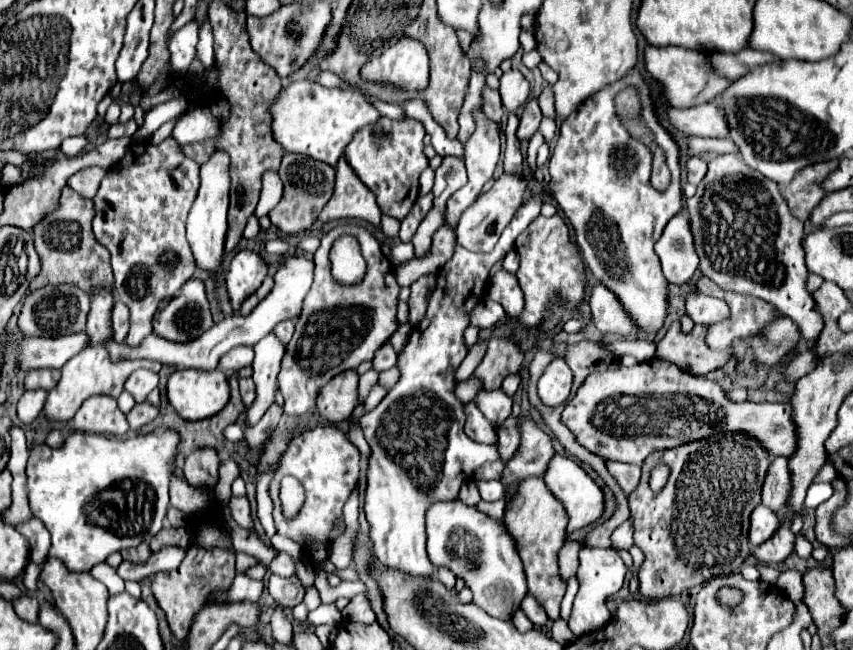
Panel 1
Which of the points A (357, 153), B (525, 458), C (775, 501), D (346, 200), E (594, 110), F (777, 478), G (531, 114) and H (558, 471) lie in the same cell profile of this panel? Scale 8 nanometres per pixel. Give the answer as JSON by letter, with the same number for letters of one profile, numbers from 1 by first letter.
{"A":1,"B":2,"C":3,"D":4,"E":5,"F":3,"G":6,"H":7}

